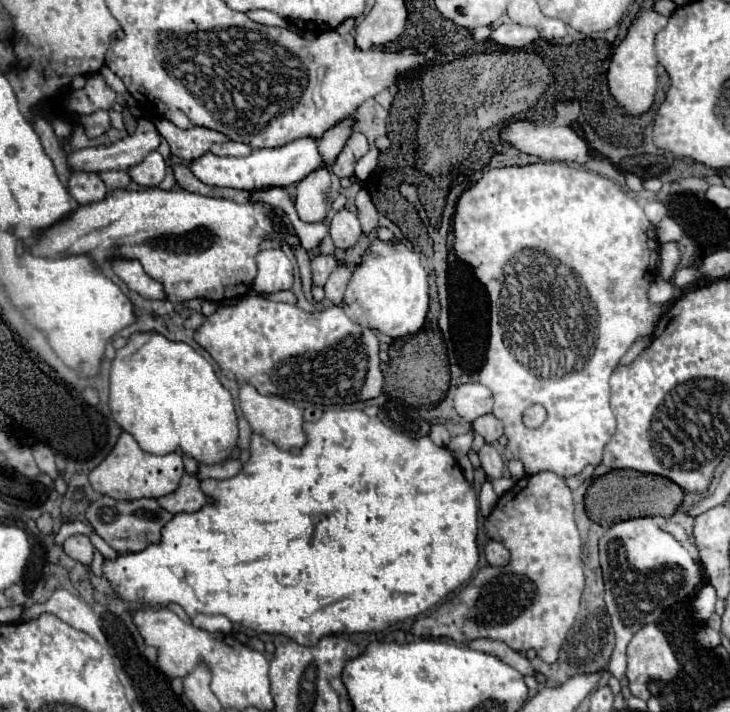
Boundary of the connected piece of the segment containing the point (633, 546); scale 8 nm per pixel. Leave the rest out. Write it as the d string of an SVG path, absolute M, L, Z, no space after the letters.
M652 517L628 519L612 525L600 539L600 565L606 585L606 609L616 633L616 649L608 663L608 673L618 681L626 673L626 645L632 635L658 617L670 605L690 597L702 581L700 563L668 531L662 531Z

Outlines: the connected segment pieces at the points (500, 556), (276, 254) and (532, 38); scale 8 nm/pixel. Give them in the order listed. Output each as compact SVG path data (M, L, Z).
M490 541L484 547L484 553L486 553L486 559L492 567L506 567L510 563L510 551L498 541Z
M266 249L256 255L258 275L252 289L258 293L278 293L292 289L294 267L282 249Z
M500 25L500 27L478 27L472 31L474 39L478 41L496 41L506 47L530 47L532 43L540 41L540 33L536 27L522 27L522 25Z

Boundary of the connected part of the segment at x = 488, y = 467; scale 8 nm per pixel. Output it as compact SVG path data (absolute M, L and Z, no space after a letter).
M484 445L480 451L478 451L478 455L480 455L480 461L482 461L482 469L486 471L486 475L488 477L492 477L492 479L496 479L496 477L502 477L502 457L498 455L498 451L492 447L492 445Z

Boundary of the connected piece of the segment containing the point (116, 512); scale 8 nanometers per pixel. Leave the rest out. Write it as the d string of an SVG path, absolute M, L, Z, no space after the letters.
M100 497L86 509L86 519L94 531L118 553L140 553L148 545L160 541L162 527L172 519L166 509L158 505L156 499L136 499L136 501L116 501L112 497Z

